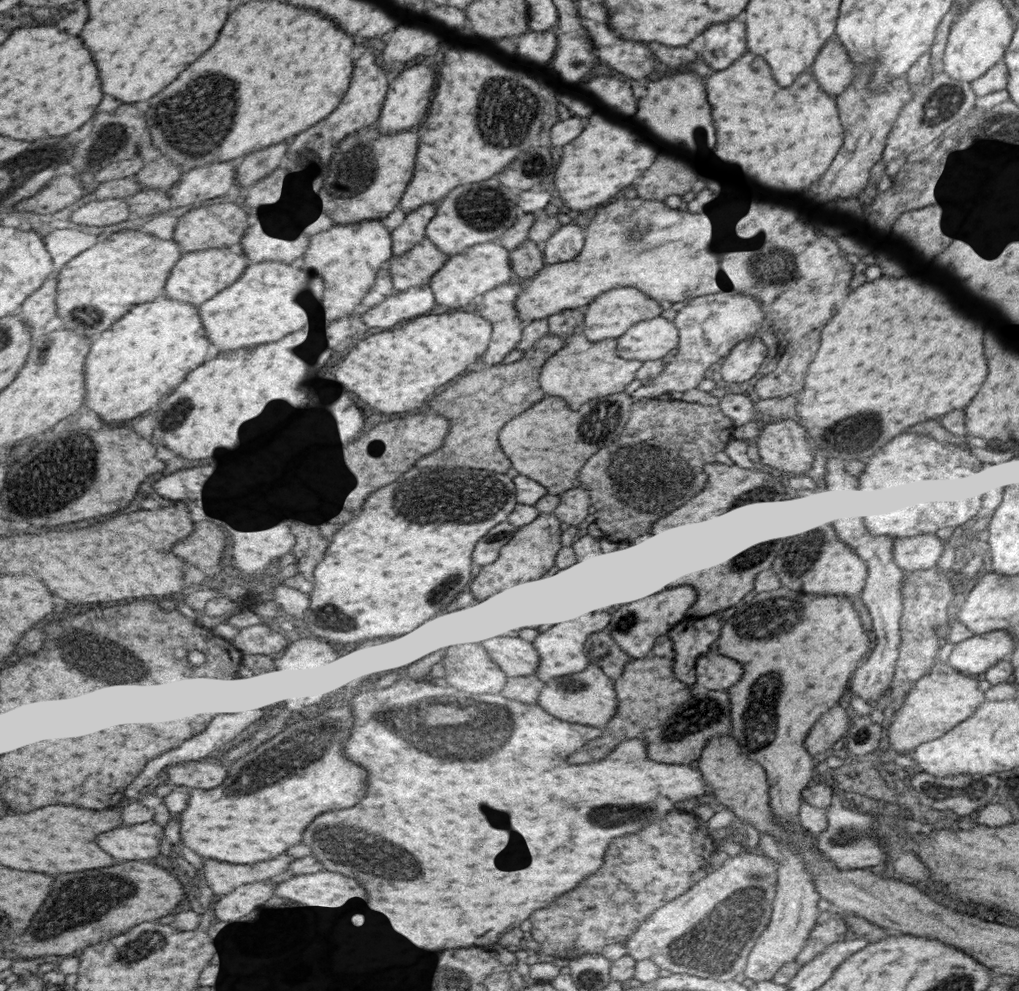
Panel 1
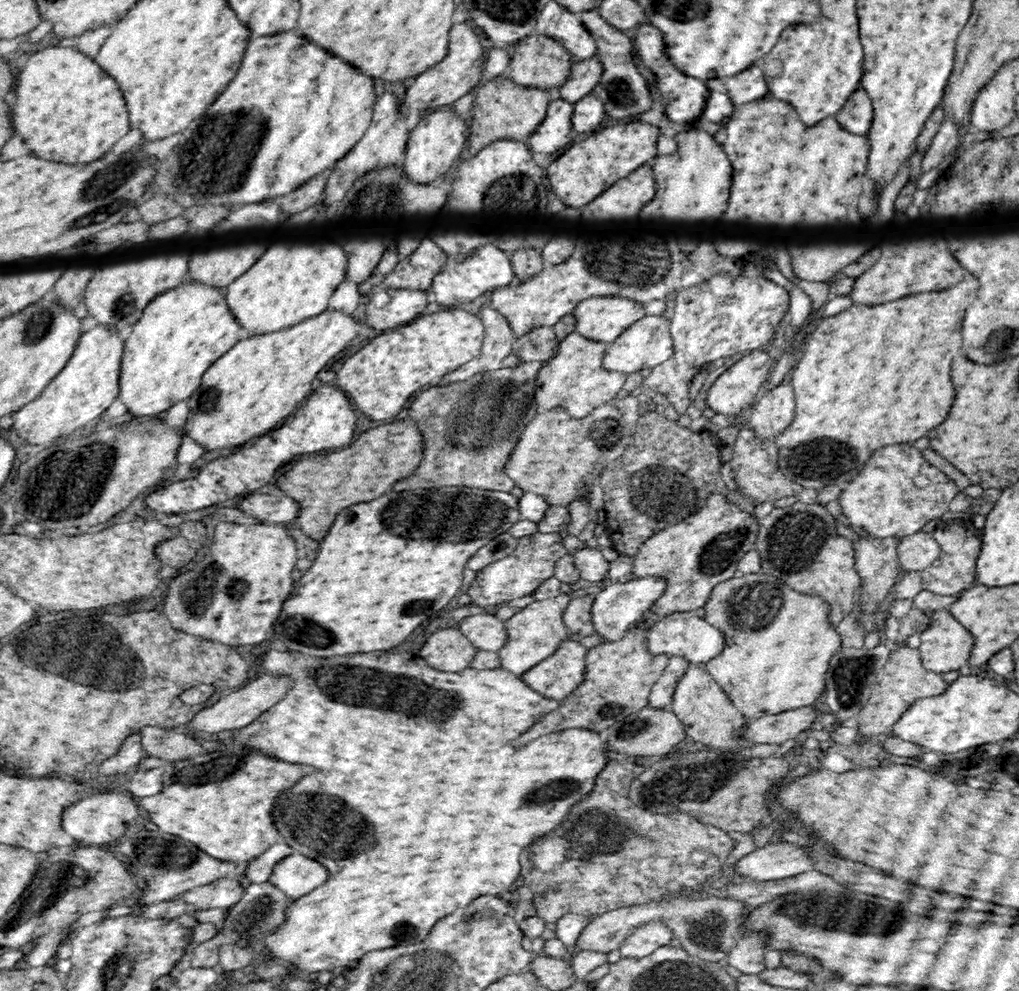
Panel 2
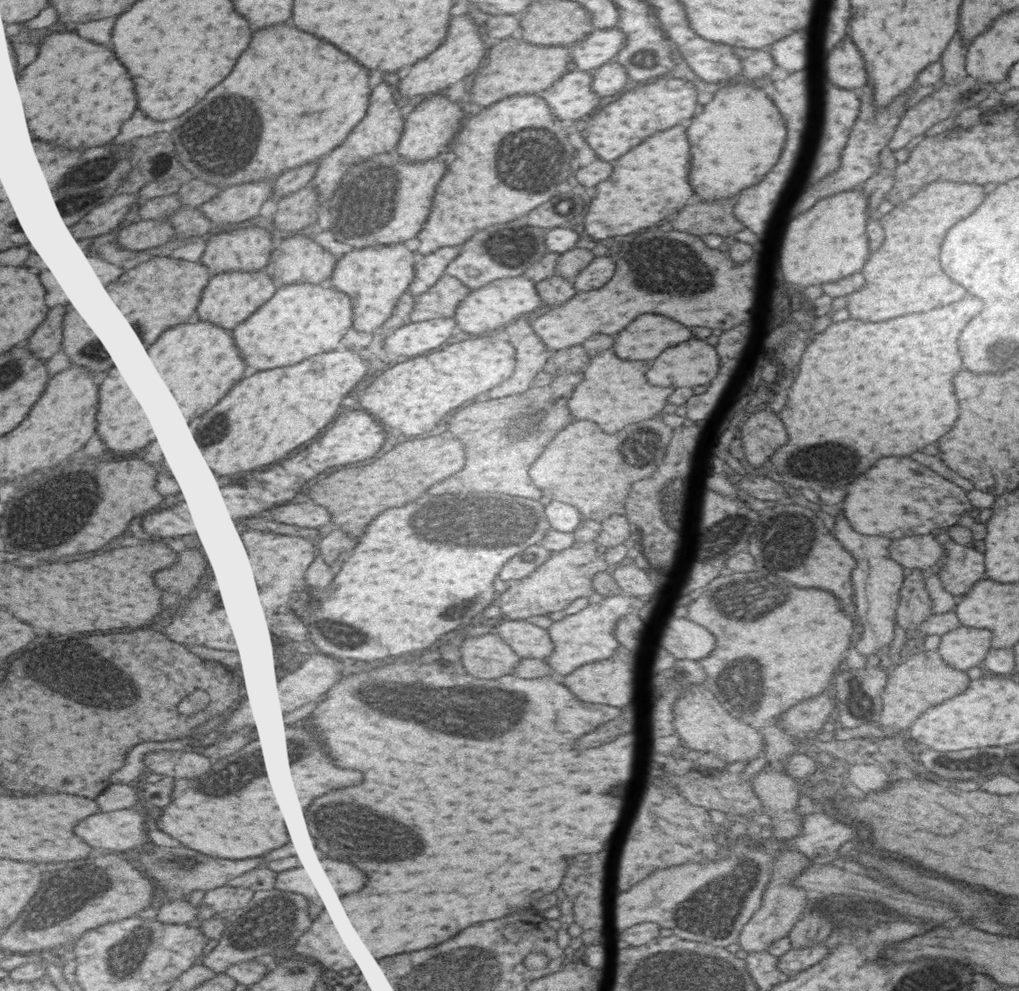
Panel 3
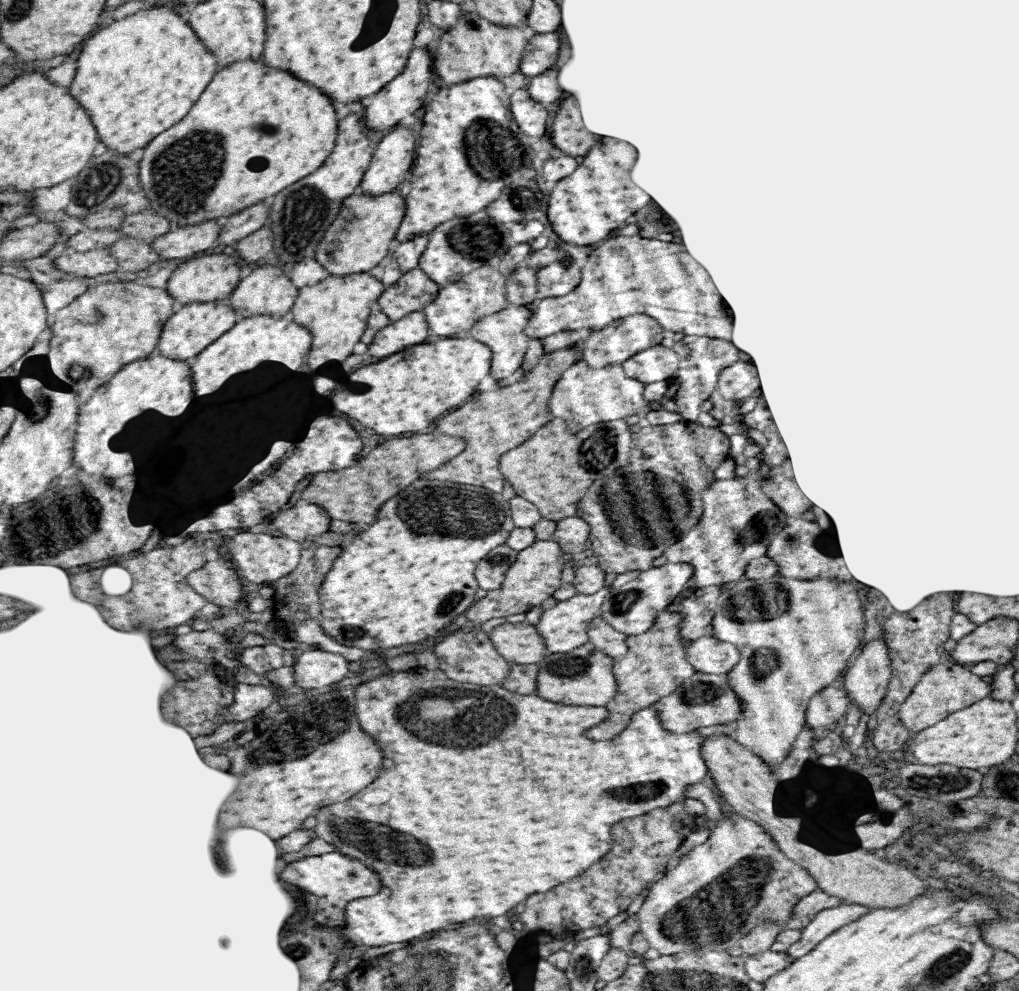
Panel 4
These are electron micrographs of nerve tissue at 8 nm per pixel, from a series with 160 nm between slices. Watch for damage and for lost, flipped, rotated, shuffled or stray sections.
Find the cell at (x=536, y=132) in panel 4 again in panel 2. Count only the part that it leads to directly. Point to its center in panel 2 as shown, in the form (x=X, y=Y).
(x=554, y=133)

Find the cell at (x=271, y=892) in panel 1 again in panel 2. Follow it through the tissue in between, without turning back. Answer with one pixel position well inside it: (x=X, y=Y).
(x=226, y=894)

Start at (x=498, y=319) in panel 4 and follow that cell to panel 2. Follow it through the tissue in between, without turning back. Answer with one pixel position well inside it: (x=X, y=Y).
(x=500, y=337)

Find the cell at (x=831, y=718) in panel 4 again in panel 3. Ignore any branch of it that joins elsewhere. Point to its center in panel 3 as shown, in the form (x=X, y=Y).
(x=808, y=715)

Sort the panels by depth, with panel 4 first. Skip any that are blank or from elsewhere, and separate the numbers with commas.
4, 1, 3, 2

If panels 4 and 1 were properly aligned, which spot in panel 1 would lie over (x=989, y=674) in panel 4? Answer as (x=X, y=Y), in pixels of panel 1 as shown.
(x=997, y=681)

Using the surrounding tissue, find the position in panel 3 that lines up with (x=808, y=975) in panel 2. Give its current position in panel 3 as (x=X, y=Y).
(x=815, y=966)

